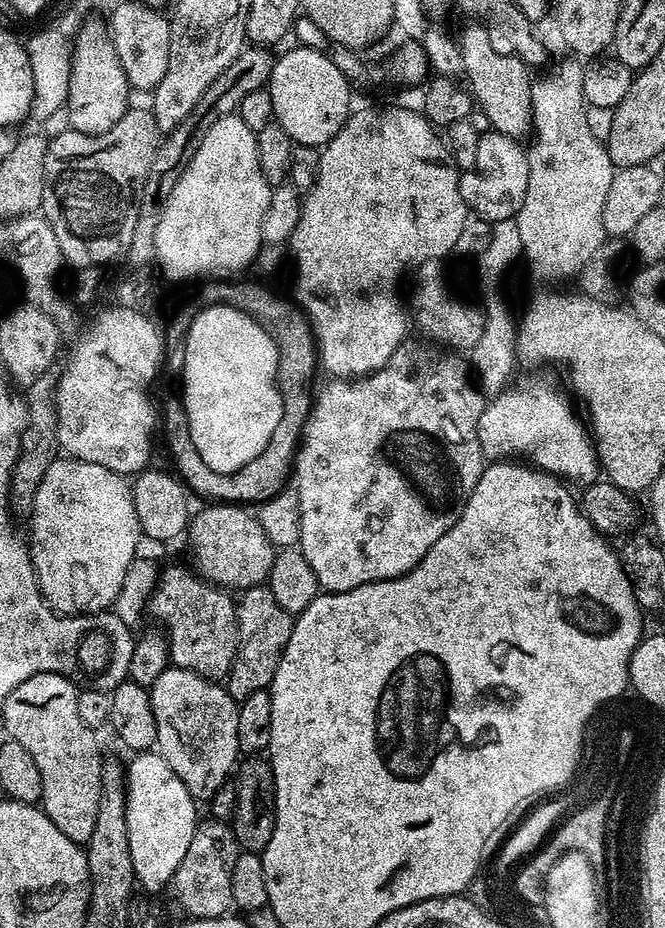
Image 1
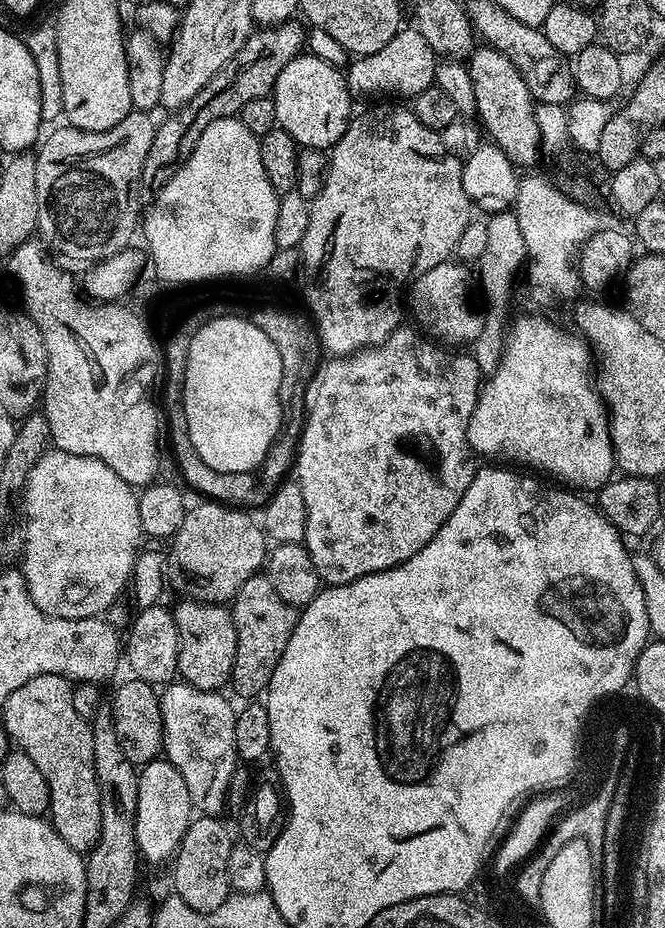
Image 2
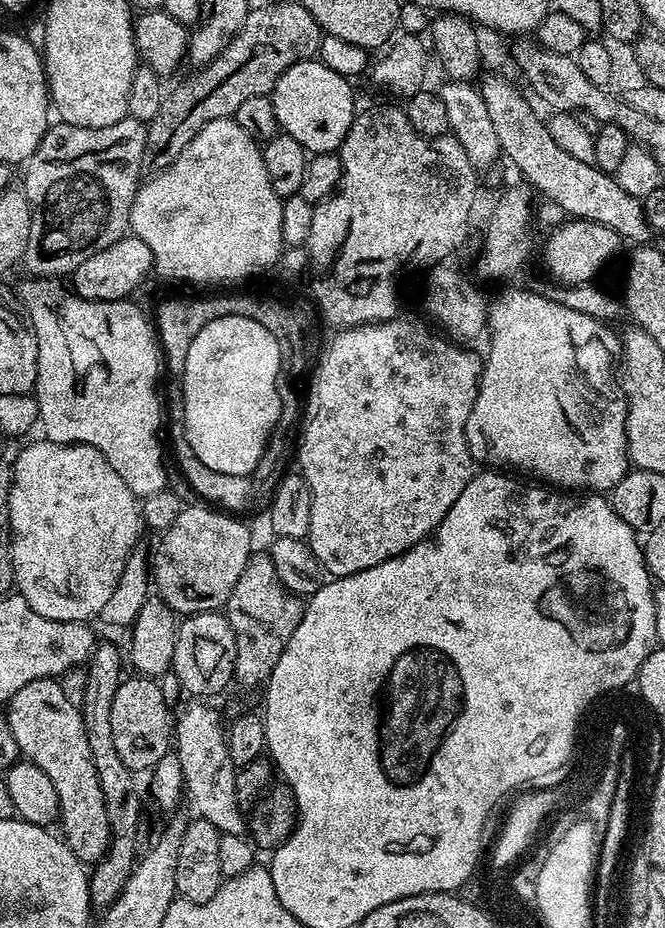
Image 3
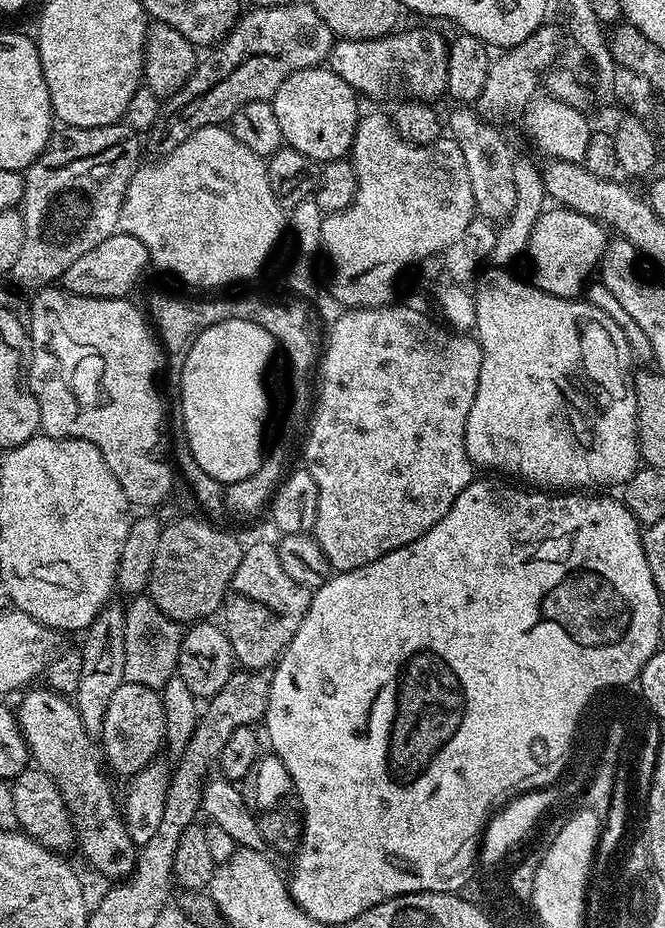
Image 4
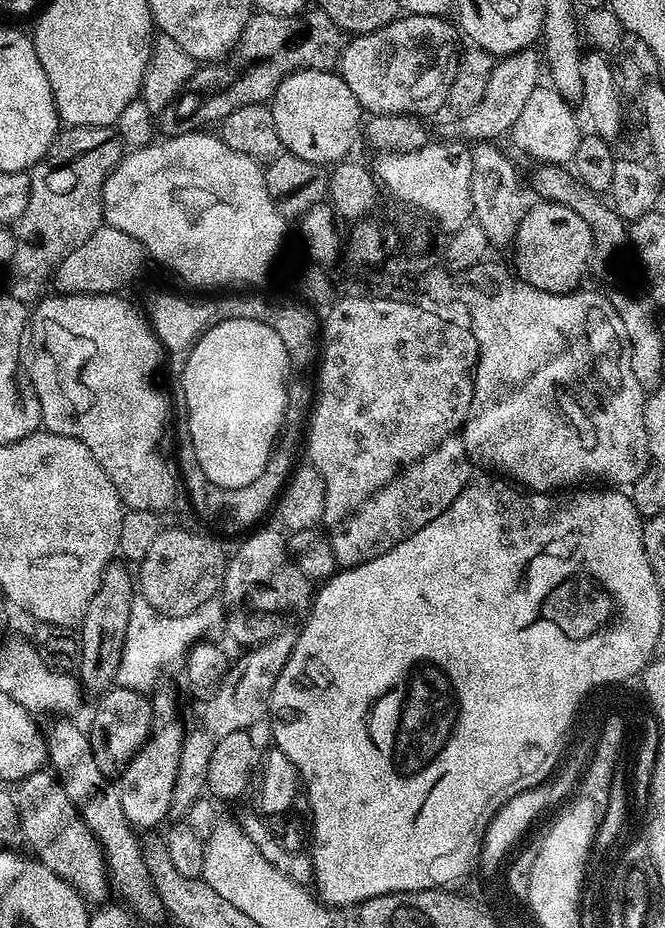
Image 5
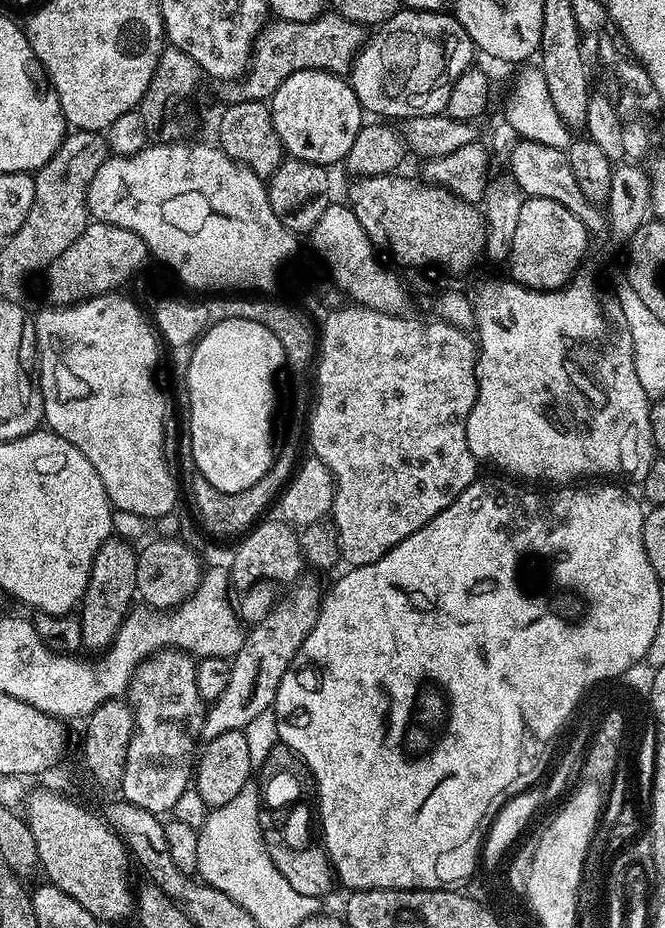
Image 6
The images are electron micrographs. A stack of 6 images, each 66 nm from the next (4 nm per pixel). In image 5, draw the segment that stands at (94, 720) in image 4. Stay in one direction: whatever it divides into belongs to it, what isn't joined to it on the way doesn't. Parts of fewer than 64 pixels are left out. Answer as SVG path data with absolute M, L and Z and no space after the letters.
M120 562L108 565L104 577L100 579L100 588L94 594L94 598L90 598L86 614L78 625L80 646L78 679L85 693L103 694L116 684L118 662L122 662L122 646L126 642L126 626L130 626L130 606L134 595L133 573L131 576L123 566L125 567Z

